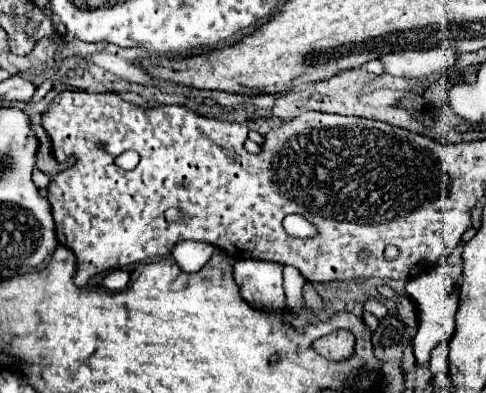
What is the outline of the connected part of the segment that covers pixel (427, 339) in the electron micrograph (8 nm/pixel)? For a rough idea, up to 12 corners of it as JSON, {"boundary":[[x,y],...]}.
{"boundary":[[429,269],[405,285],[417,303],[419,365],[455,333],[457,281]]}

